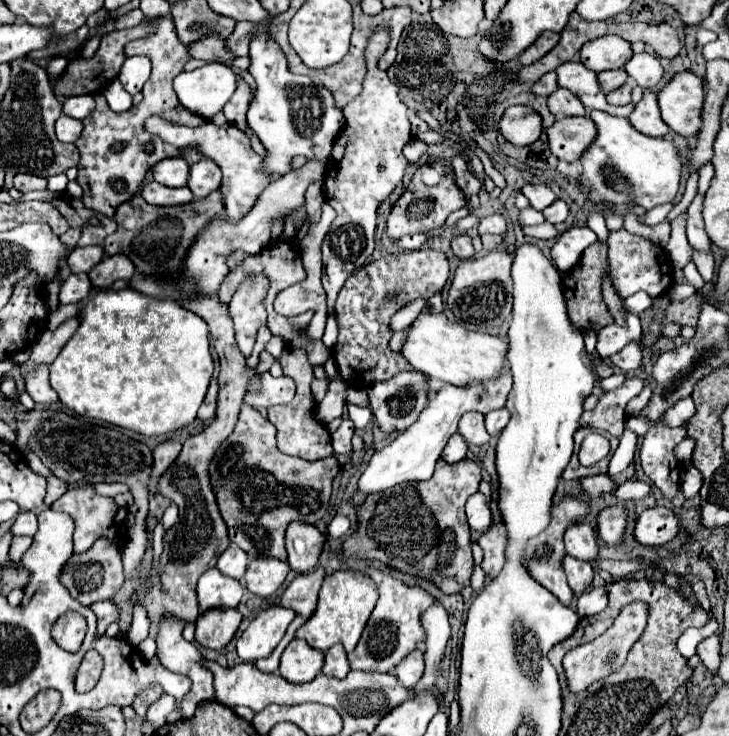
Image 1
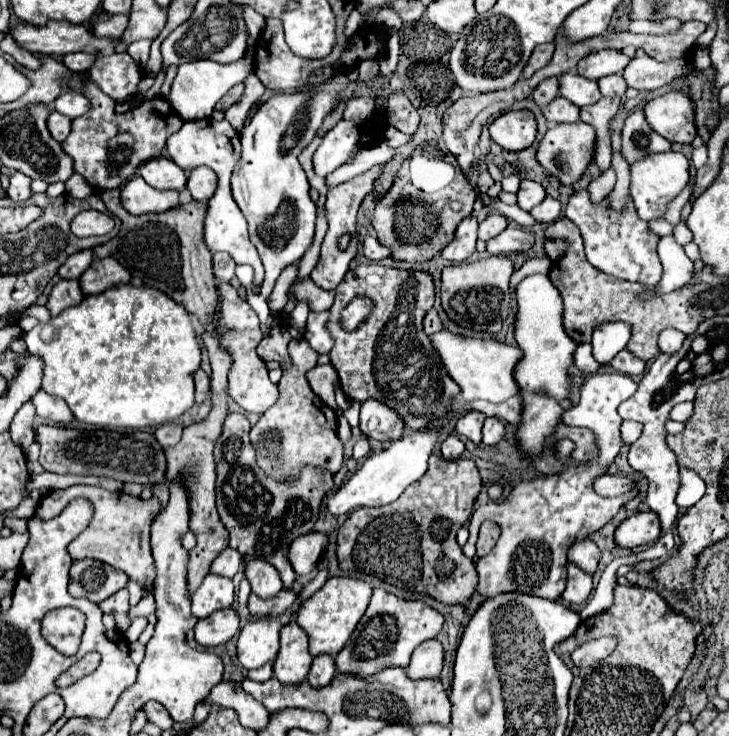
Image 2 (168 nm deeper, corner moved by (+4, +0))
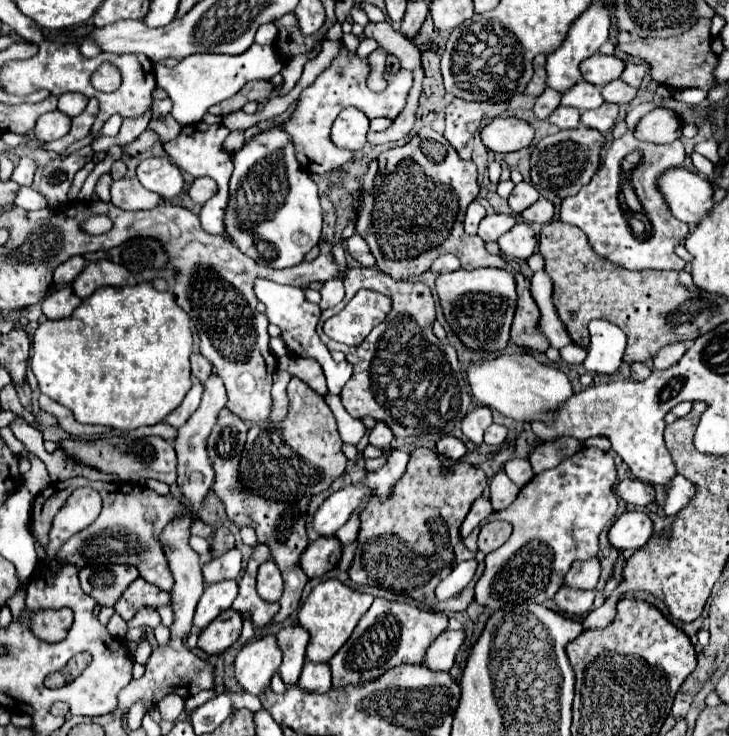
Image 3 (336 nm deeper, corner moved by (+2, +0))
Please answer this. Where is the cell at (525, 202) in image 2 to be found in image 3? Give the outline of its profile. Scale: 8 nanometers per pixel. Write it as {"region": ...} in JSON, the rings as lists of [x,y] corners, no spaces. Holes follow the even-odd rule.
{"region":[[[521,181],[519,185],[515,185],[515,189],[513,189],[511,197],[507,199],[507,203],[509,203],[509,207],[513,209],[513,213],[519,215],[519,213],[525,211],[529,205],[533,205],[537,199],[539,199],[537,189],[535,189],[531,183]]]}

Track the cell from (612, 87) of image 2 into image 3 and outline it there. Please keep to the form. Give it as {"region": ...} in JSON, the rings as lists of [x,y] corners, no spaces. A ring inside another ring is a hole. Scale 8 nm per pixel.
{"region":[[[617,79],[617,81],[607,83],[607,85],[601,89],[601,93],[603,93],[603,99],[605,99],[607,103],[615,103],[615,105],[625,103],[625,105],[627,105],[627,103],[631,103],[631,101],[635,99],[637,89],[633,89],[631,85],[623,83],[621,79]]]}

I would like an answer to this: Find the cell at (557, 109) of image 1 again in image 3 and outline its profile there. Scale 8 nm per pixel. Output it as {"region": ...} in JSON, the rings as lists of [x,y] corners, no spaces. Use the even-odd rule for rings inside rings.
{"region":[[[557,107],[551,117],[549,117],[549,123],[551,125],[557,125],[559,129],[577,129],[581,123],[579,123],[579,111],[573,109],[573,107]]]}

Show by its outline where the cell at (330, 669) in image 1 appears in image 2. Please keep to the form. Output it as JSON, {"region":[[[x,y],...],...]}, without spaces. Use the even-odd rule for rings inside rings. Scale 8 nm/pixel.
{"region":[[[317,655],[313,659],[311,671],[307,675],[307,681],[313,687],[325,687],[333,677],[337,675],[337,667],[335,667],[335,659],[331,655]]]}

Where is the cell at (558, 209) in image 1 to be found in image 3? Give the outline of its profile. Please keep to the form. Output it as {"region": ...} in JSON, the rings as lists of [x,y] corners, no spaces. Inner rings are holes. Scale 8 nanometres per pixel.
{"region":[[[539,199],[531,207],[527,207],[527,211],[523,211],[521,217],[527,223],[539,223],[539,225],[543,225],[543,223],[549,223],[553,219],[553,213],[555,213],[553,203],[547,201],[547,199]]]}

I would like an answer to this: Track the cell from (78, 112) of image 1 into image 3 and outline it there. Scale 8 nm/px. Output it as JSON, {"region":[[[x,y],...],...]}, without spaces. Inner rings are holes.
{"region":[[[63,93],[59,95],[59,111],[65,113],[67,117],[75,117],[83,111],[83,107],[87,105],[87,97],[81,93]]]}

